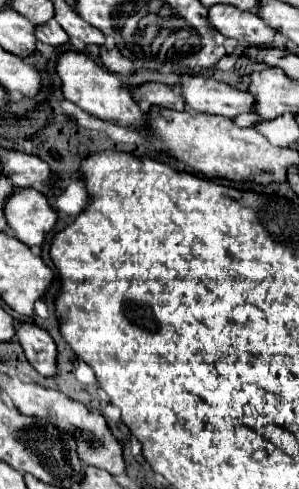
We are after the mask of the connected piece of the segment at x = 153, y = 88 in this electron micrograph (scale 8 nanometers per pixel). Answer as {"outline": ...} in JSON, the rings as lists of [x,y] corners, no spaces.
{"outline":[[[148,82],[142,84],[140,88],[136,88],[132,92],[134,100],[138,102],[138,106],[142,106],[142,110],[148,114],[154,106],[158,108],[174,108],[174,110],[184,110],[186,102],[180,94],[178,88],[166,86],[166,84],[158,84],[158,82]]]}

